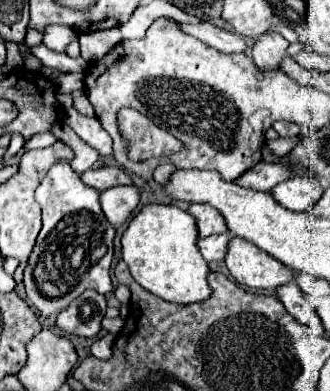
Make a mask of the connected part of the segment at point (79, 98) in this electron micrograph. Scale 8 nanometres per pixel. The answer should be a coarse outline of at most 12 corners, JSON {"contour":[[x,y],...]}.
{"contour":[[74,91],[74,107],[82,115],[90,117],[94,113],[84,91]]}

